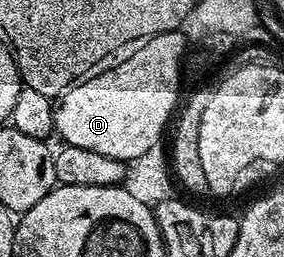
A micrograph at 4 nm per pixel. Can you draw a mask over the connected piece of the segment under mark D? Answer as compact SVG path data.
M180 28L160 33L149 38L131 59L69 86L56 98L53 107L56 136L61 136L66 145L111 155L111 159L126 163L136 162L145 151L158 145L164 133L166 136L167 126L178 108L177 88L181 85L183 58L187 53L185 45L187 38Z

